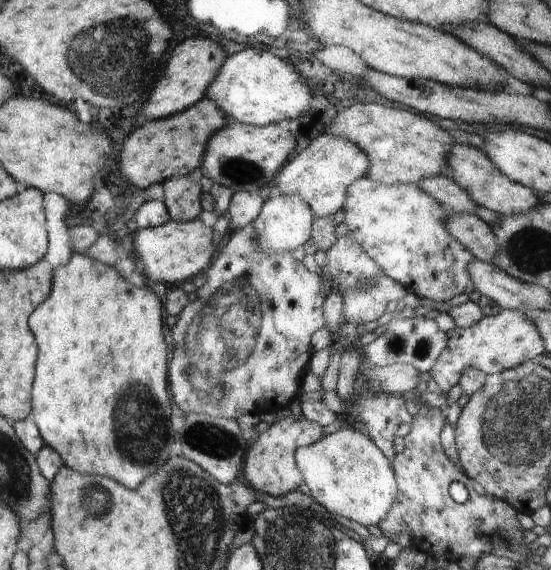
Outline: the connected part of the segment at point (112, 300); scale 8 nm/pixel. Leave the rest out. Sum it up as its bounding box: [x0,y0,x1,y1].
[32,254,174,490]

